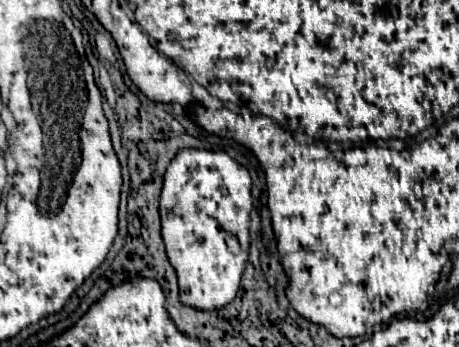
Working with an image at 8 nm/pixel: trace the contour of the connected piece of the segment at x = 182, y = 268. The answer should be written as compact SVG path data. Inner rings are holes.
M183 148L171 160L161 194L161 220L167 256L177 270L183 304L217 310L235 298L249 258L245 248L249 244L251 208L249 170L227 152ZM229 236L235 236L243 250L229 250Z

